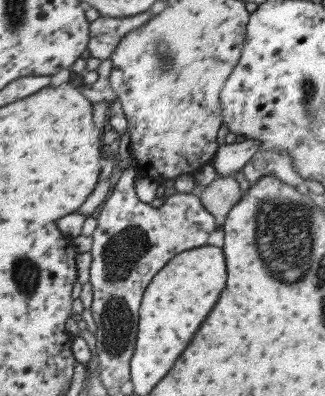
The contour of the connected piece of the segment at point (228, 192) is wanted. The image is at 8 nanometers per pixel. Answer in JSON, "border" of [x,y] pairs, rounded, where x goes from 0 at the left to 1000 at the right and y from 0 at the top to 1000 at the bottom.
{"border":[[[714,442],[674,447],[612,480],[612,500],[634,525],[662,551],[674,543],[698,548],[698,538],[751,495],[738,465]]]}

